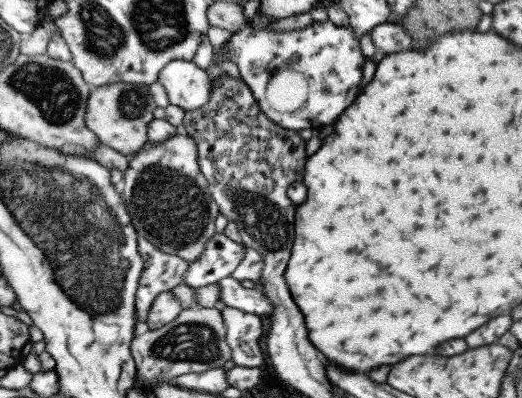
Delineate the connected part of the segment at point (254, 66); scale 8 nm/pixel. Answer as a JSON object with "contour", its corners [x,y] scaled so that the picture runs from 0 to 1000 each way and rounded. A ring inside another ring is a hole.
{"contour":[[[598,50],[584,68],[529,80],[517,63],[483,70],[479,58],[473,58],[464,73],[444,80],[439,93],[421,118],[421,128],[414,128],[410,153],[443,158],[450,168],[450,181],[460,186],[458,201],[485,239],[498,279],[540,324],[607,327],[619,314],[632,314],[676,259],[686,234],[699,148],[688,103],[680,98],[674,70],[667,65],[644,65],[628,50]],[[427,141],[435,146],[435,156],[427,156]],[[544,173],[571,178],[588,201],[586,254],[579,259],[579,269],[571,269],[571,281],[533,284],[517,274],[506,249],[513,198]]]}

